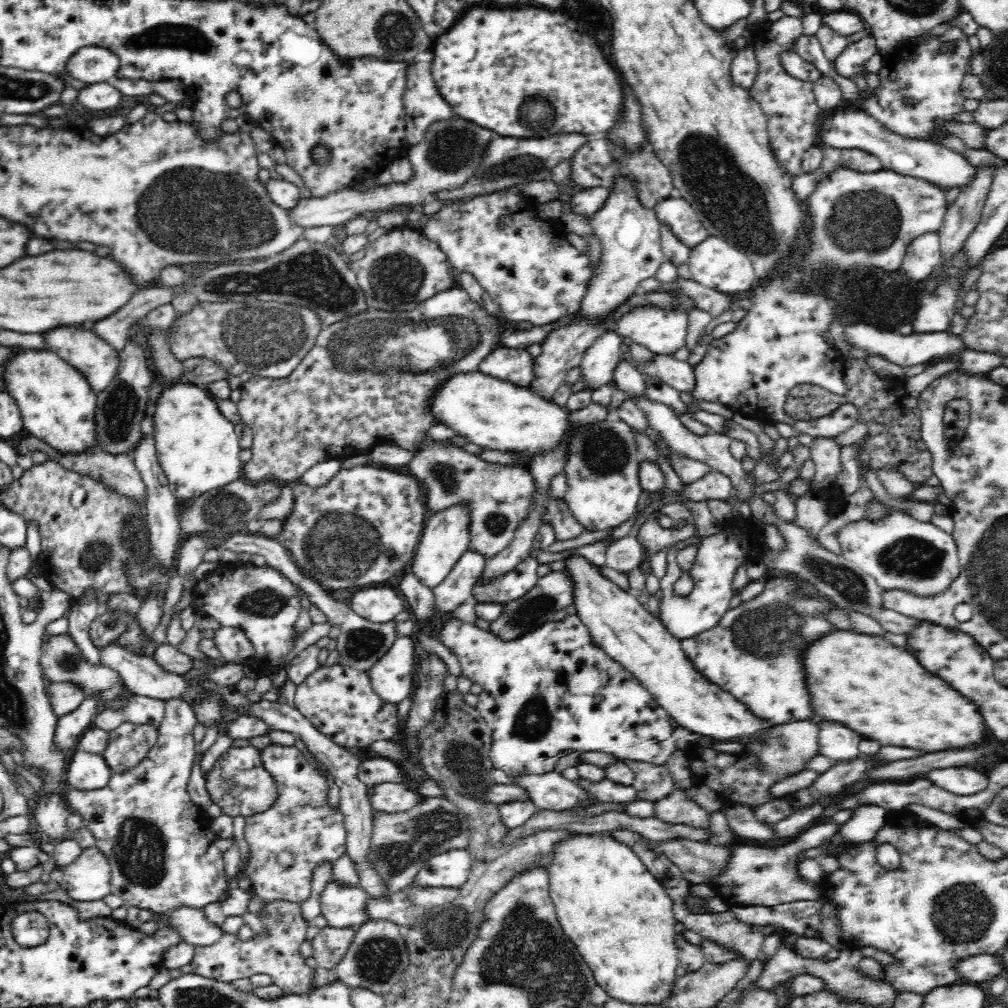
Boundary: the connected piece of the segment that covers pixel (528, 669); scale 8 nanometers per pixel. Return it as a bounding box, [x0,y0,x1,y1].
[438,615,677,776]

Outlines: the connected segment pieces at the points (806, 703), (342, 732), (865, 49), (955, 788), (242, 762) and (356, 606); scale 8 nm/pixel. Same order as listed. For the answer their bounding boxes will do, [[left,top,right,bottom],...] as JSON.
[[681,572,837,724],[295,664,400,750],[832,32,879,79],[926,767,989,796],[205,746,278,818],[347,583,404,623]]

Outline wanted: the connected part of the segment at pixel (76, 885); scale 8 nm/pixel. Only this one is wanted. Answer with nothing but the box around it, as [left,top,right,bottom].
[62,846,111,901]

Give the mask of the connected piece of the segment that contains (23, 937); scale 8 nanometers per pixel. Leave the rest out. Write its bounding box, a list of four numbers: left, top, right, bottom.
[12,911,49,948]

